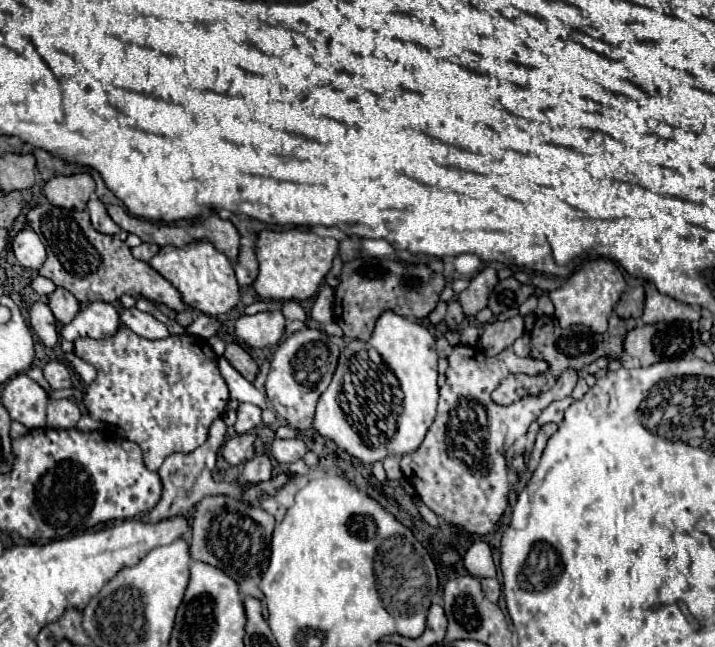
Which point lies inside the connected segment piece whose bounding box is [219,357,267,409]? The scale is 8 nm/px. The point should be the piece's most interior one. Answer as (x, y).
(242, 390)

